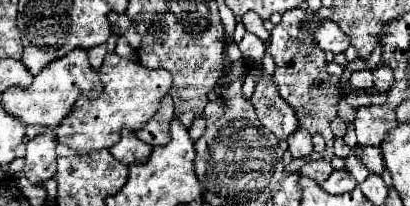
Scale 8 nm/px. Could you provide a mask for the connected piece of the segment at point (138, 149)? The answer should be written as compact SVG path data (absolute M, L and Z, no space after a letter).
M123 129L121 139L113 147L109 147L109 153L117 161L121 161L125 165L131 165L133 161L145 161L149 157L149 149L151 147L147 143L143 143L141 139L137 139L137 135L133 131Z

